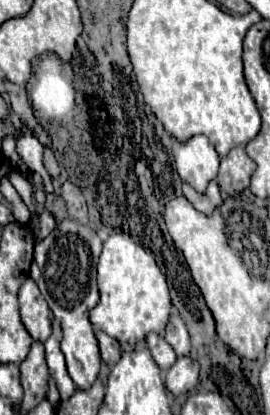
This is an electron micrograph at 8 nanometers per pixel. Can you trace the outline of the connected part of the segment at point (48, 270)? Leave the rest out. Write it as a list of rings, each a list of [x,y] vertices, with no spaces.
[[[63,220],[47,238],[43,238],[35,246],[35,262],[41,270],[41,280],[45,284],[43,296],[63,330],[61,352],[67,360],[67,372],[75,386],[83,390],[87,390],[97,380],[101,368],[99,342],[89,322],[89,310],[99,304],[97,260],[101,254],[101,244],[103,242],[97,236],[95,228],[85,226],[77,220]]]

